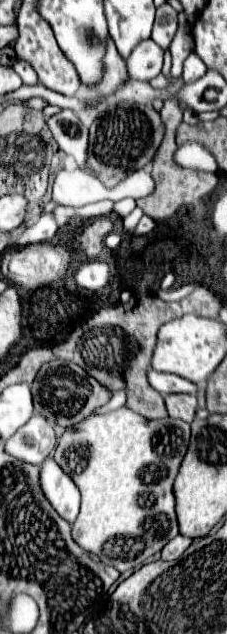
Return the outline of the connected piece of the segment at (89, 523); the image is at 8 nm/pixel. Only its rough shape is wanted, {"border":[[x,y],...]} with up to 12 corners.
{"border":[[90,415],[54,461],[74,541],[122,573],[178,535],[190,425]]}

